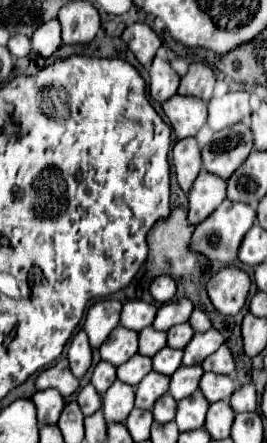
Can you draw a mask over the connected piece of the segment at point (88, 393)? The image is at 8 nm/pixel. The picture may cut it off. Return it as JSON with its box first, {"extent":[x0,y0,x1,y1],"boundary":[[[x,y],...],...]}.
{"extent":[76,384,102,416],"boundary":[[[88,384],[88,386],[84,386],[84,388],[80,390],[76,402],[80,404],[80,410],[82,410],[84,416],[94,414],[94,412],[100,410],[100,406],[102,406],[102,398],[96,394],[96,390],[94,390],[92,384]]]}

